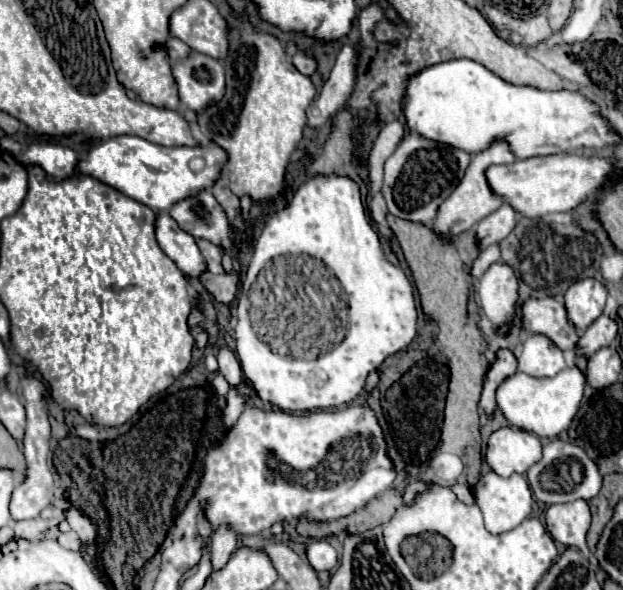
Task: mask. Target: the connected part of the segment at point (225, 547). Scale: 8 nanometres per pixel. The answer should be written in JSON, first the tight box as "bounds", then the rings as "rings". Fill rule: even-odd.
{"bounds":[210,529,238,571],"rings":[[[218,529],[218,533],[214,533],[212,537],[212,547],[210,547],[212,569],[214,571],[224,569],[236,549],[238,549],[238,539],[234,537],[234,533],[230,533],[230,529]]]}

